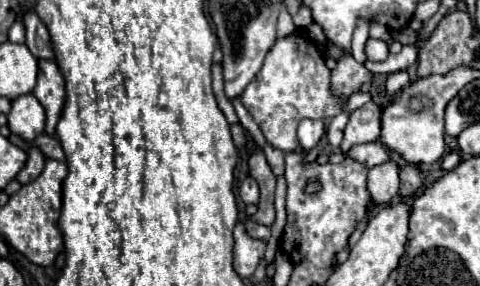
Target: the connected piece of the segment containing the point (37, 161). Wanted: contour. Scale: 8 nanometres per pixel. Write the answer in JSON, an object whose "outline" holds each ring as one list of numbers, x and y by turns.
{"outline":[[31,147,31,149,29,149,29,159,27,159,25,167,19,171,17,181,19,181,21,185,33,181,33,179,43,171,43,165,45,165,45,157,43,157,43,153,41,153,37,147]]}

